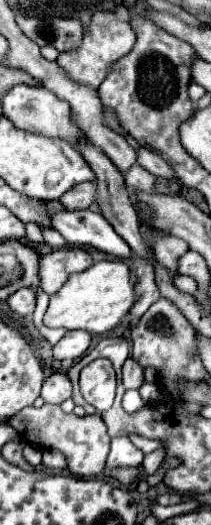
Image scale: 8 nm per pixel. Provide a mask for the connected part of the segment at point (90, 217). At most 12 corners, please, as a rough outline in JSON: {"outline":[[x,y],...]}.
{"outline":[[62,212],[52,224],[68,242],[122,260],[132,248],[100,212]]}

